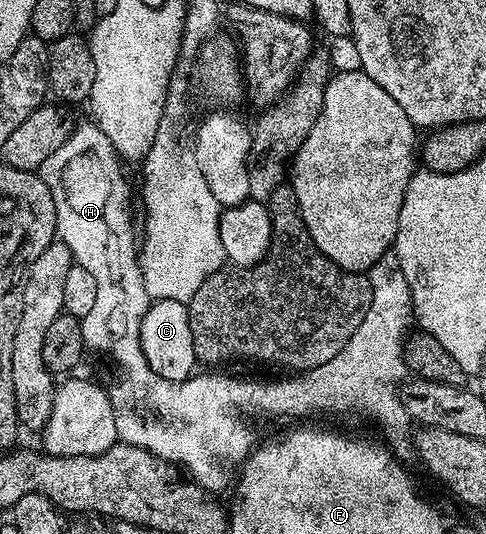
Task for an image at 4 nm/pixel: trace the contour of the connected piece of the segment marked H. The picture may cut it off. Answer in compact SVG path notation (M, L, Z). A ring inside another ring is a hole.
M88 123L88 125L76 124L69 136L65 139L65 143L61 145L59 150L53 154L49 159L45 159L43 168L41 170L41 176L45 187L49 187L49 191L53 195L53 203L55 204L55 231L58 240L65 247L69 247L71 252L71 259L74 264L85 267L85 271L89 271L93 275L93 280L97 282L97 299L94 306L89 310L89 315L85 315L81 318L83 322L83 344L88 350L96 349L99 353L108 353L125 372L131 373L127 377L127 381L119 381L113 387L110 386L109 392L111 394L111 402L114 405L115 418L117 419L117 429L119 435L119 441L125 445L136 445L142 449L147 449L154 457L160 457L161 460L166 461L176 467L182 467L188 469L190 480L199 485L202 489L207 490L212 495L222 494L222 489L227 485L227 464L231 461L231 456L234 453L240 453L240 455L246 455L251 452L253 448L253 442L251 442L251 429L247 426L247 421L243 418L242 413L265 413L267 415L275 415L281 417L283 415L287 417L305 417L309 413L343 413L346 409L352 409L355 413L368 413L369 416L375 420L380 421L383 424L383 433L388 437L386 440L390 442L392 446L400 454L411 453L413 449L413 433L412 430L407 428L413 425L409 411L405 407L399 388L404 384L404 381L408 378L409 370L406 361L406 346L405 342L407 334L405 335L405 329L407 326L411 327L414 320L414 313L412 311L412 296L409 293L409 283L405 280L405 273L401 269L400 260L397 259L395 253L392 251L386 253L371 267L367 272L367 278L371 285L370 291L370 303L366 309L365 317L361 321L357 331L350 336L350 341L347 342L345 347L341 349L333 357L329 359L328 363L323 363L320 367L302 370L294 375L289 375L287 379L281 381L269 381L263 383L261 381L243 381L237 377L231 377L229 375L217 375L215 371L203 371L207 373L194 373L187 377L185 380L179 380L181 385L187 385L187 393L191 393L191 405L175 405L175 401L179 401L179 389L171 389L171 381L165 379L164 376L159 376L152 368L147 366L147 361L143 357L141 351L141 319L145 319L147 309L151 305L152 299L150 295L145 291L145 283L143 282L143 272L139 266L139 254L140 250L137 248L137 229L131 226L131 209L127 206L127 179L123 175L123 168L125 168L124 162L121 160L118 153L116 153L113 143L109 143L109 135L105 135L105 131L101 131L99 126L94 123ZM146 409L149 409L153 413L160 413L163 417L153 417L147 415Z

